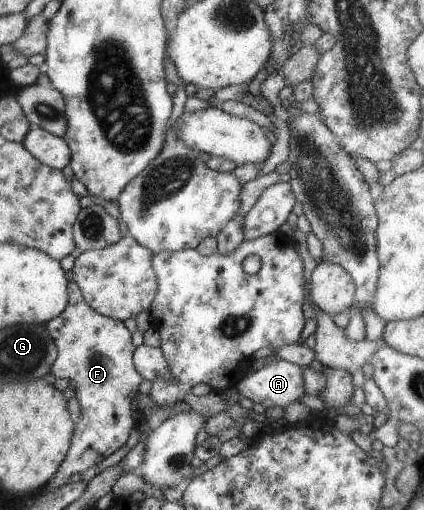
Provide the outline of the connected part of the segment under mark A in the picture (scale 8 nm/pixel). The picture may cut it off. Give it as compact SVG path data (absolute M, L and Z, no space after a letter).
M280 359L276 363L270 363L264 366L260 371L246 375L237 386L242 397L251 399L254 403L260 403L267 408L273 408L275 405L281 408L290 405L290 403L299 402L300 398L306 393L304 383L302 383L302 367Z

